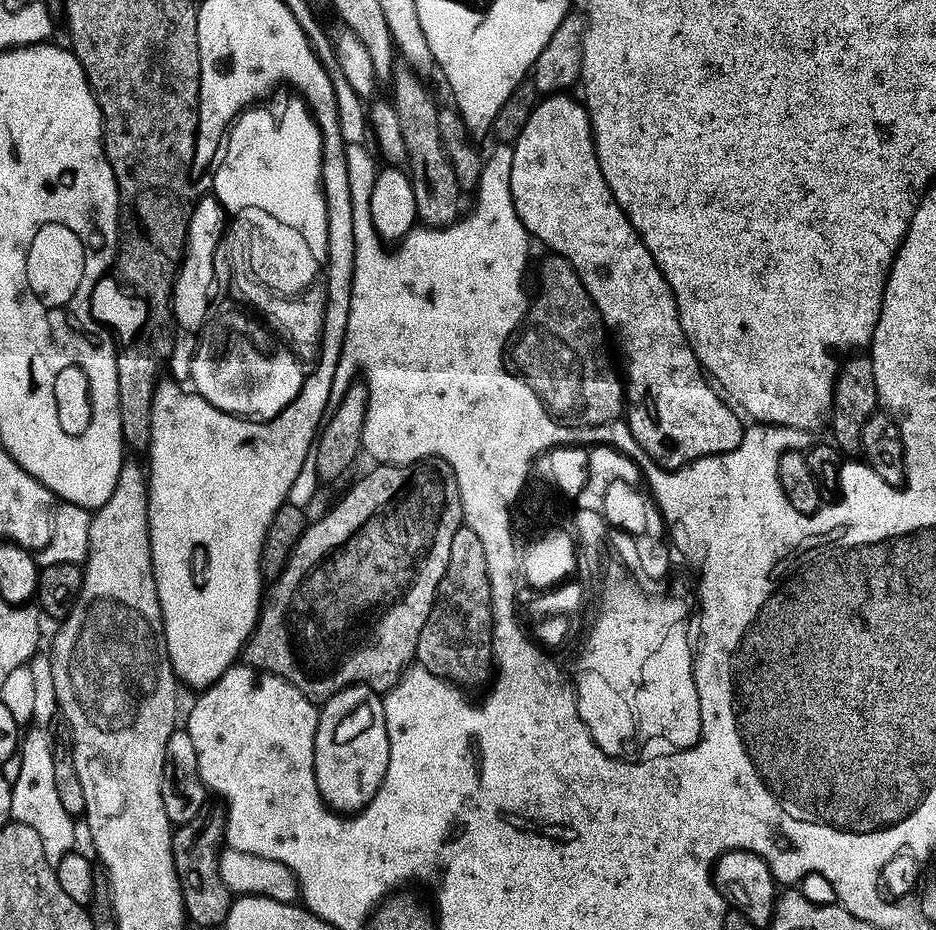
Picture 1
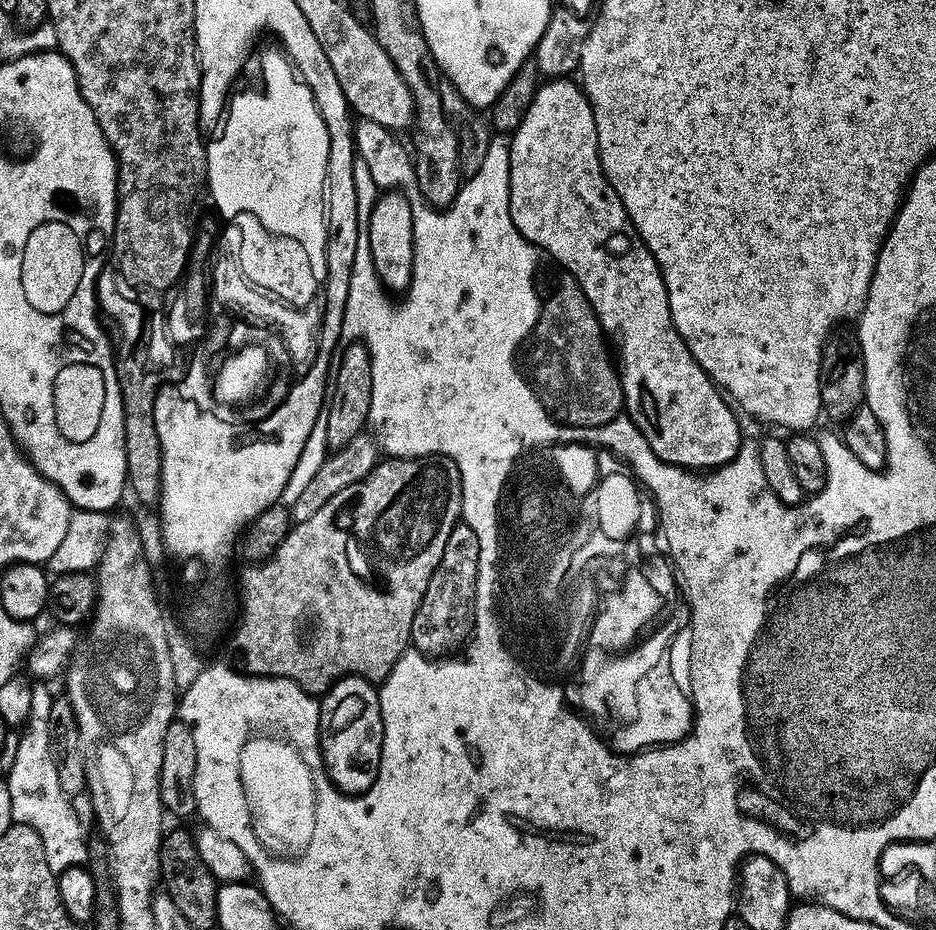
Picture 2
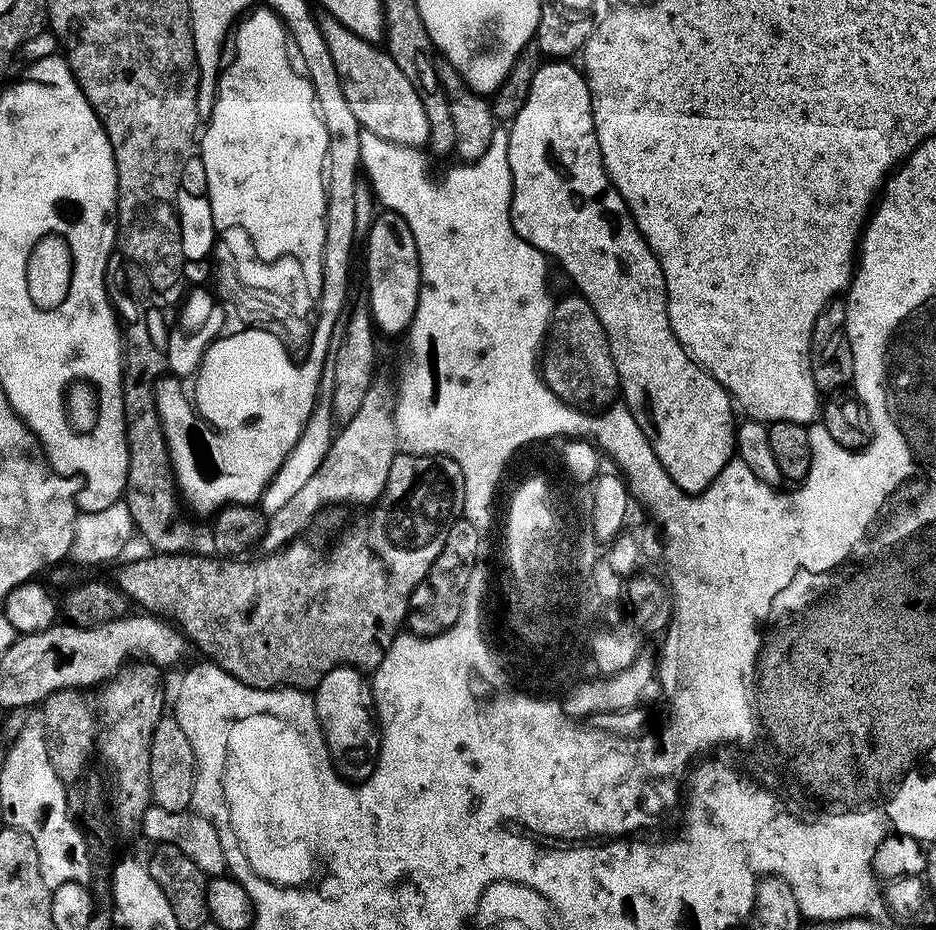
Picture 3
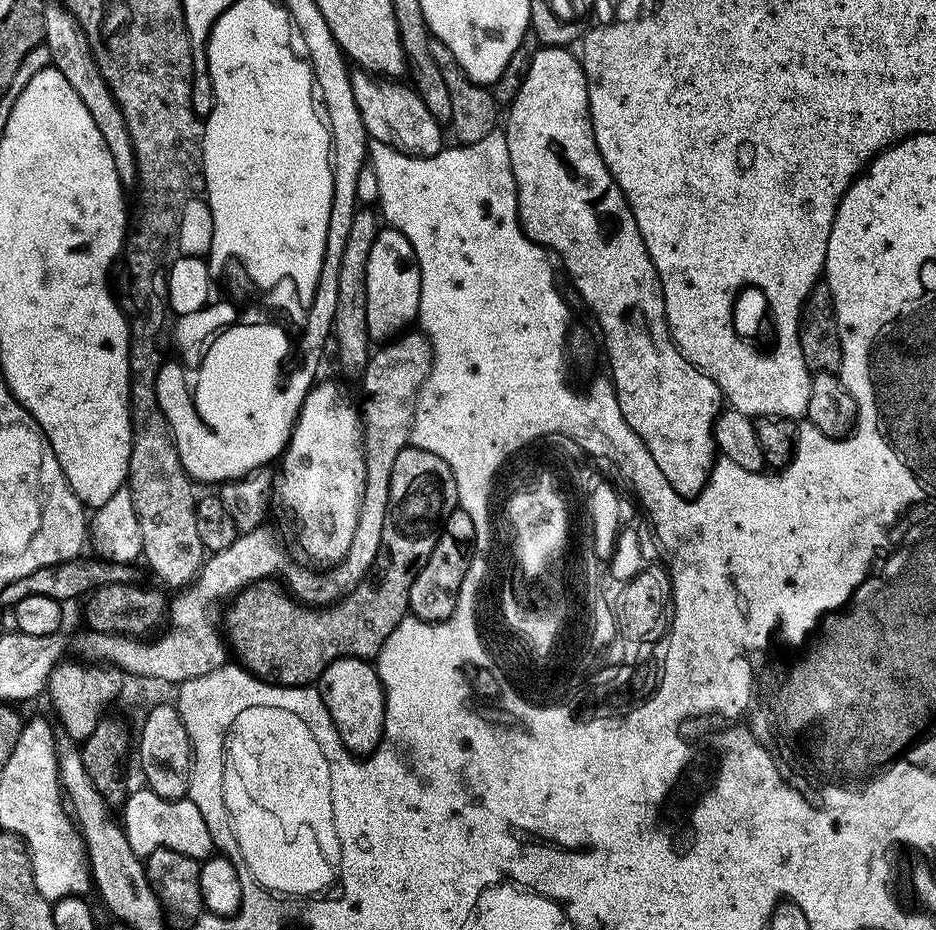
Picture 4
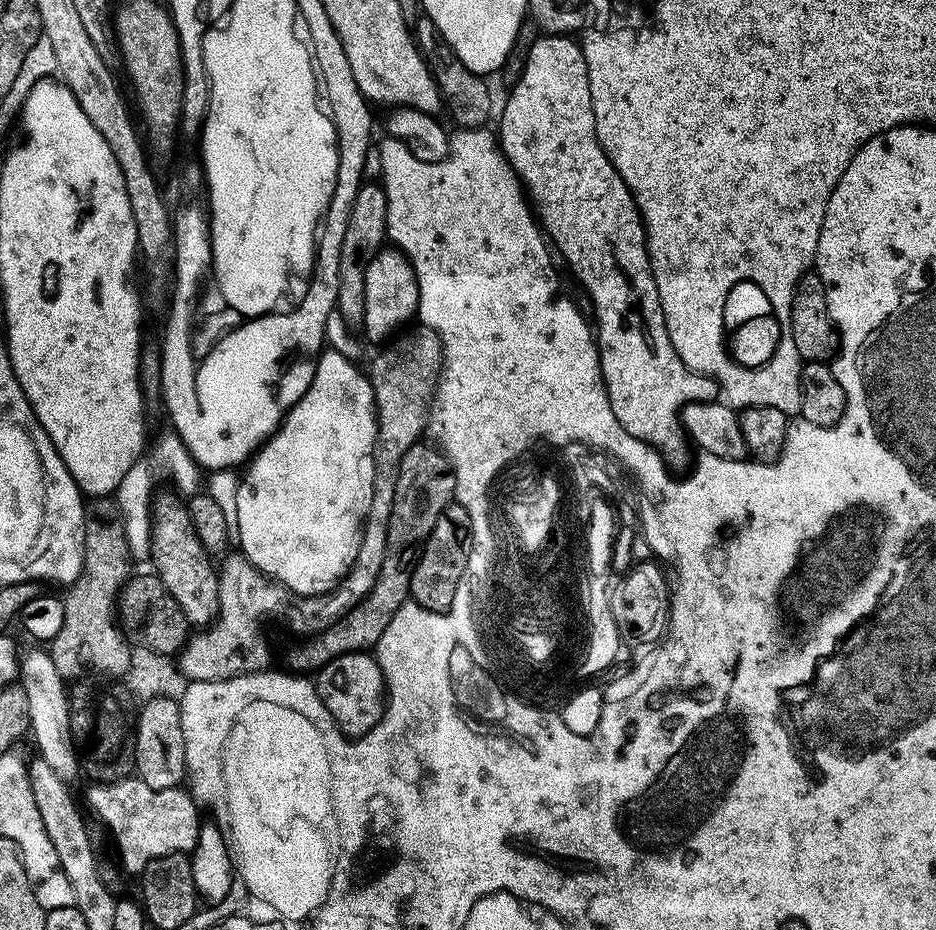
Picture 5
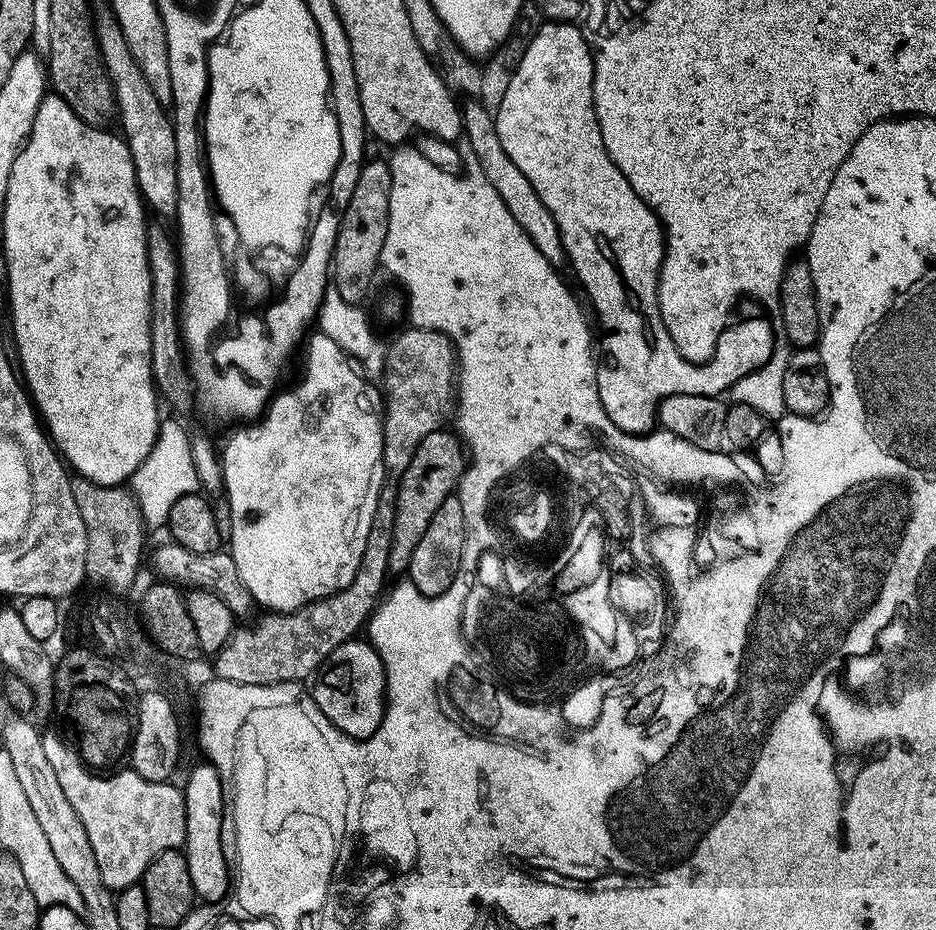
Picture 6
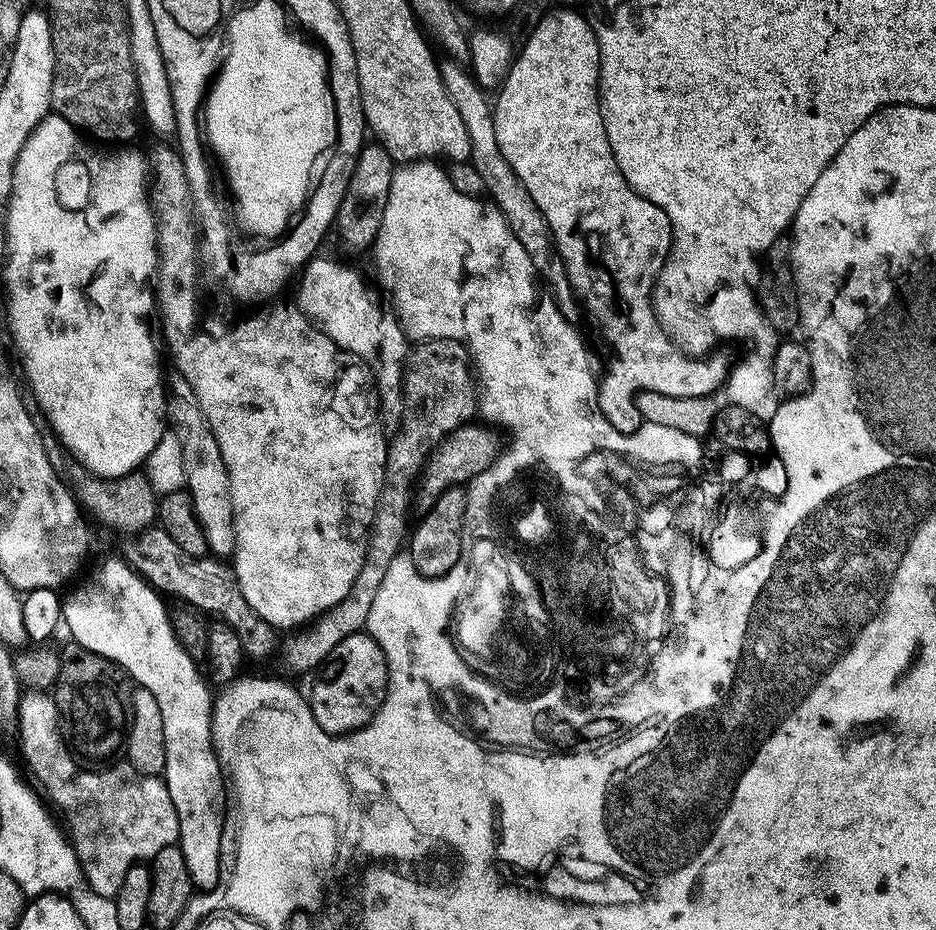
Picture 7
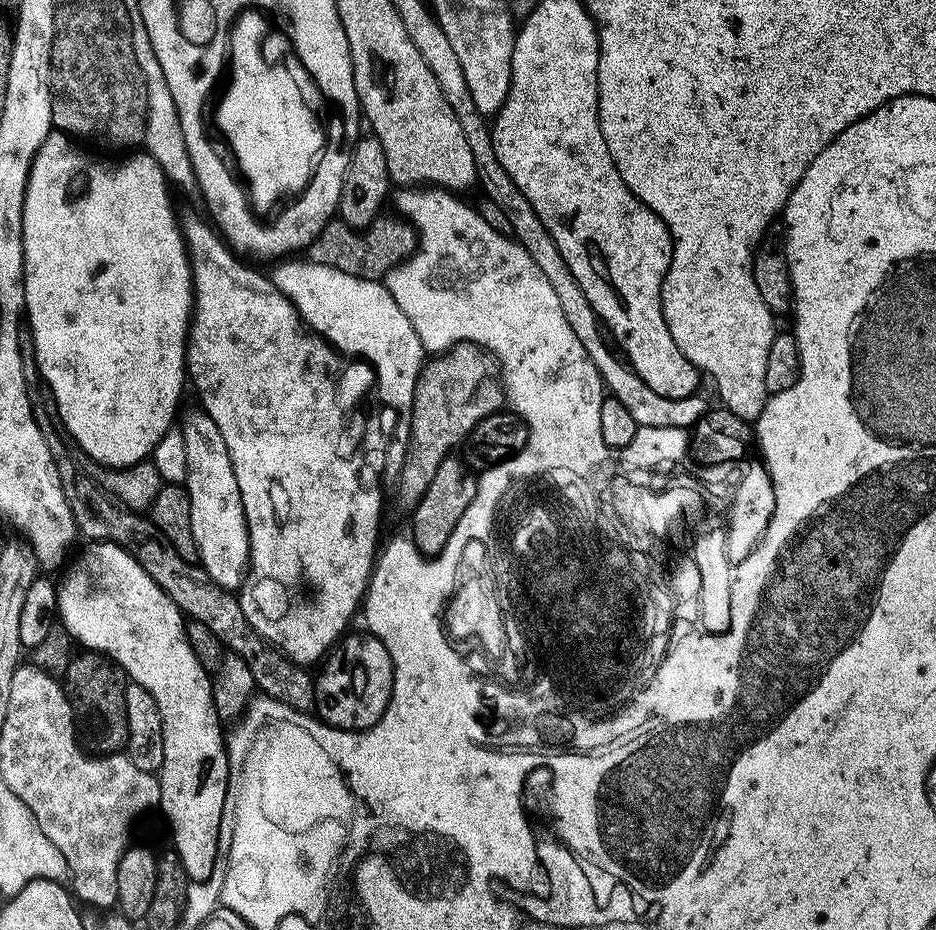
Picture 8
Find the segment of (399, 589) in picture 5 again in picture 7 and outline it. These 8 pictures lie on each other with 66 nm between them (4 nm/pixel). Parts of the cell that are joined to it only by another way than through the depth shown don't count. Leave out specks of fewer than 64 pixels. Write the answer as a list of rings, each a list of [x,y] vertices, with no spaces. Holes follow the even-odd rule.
[[[476,422],[464,425],[463,428],[459,428],[457,432],[445,438],[428,459],[428,464],[415,489],[414,500],[419,511],[429,512],[438,502],[438,498],[446,494],[446,490],[471,485],[473,480],[486,474],[486,470],[490,470],[490,466],[494,466],[494,462],[502,454],[499,435],[501,436],[501,433],[495,427]]]

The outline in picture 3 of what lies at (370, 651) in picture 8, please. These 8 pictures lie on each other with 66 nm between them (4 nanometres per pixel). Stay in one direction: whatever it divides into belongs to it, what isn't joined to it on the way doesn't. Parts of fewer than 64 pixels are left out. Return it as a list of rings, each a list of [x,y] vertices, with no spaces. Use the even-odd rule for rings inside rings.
[[[336,668],[315,689],[317,716],[329,750],[336,758],[345,756],[350,763],[375,761],[380,754],[382,728],[374,711],[374,688],[369,677],[355,668]]]

